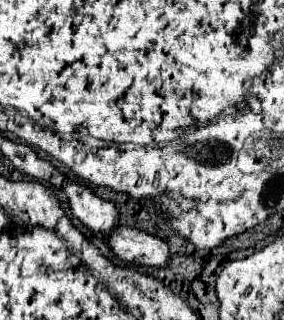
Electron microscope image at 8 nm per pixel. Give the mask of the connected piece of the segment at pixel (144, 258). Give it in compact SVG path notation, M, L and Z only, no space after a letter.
M116 227L108 239L108 245L126 263L158 269L170 263L168 245L162 239L134 227Z

